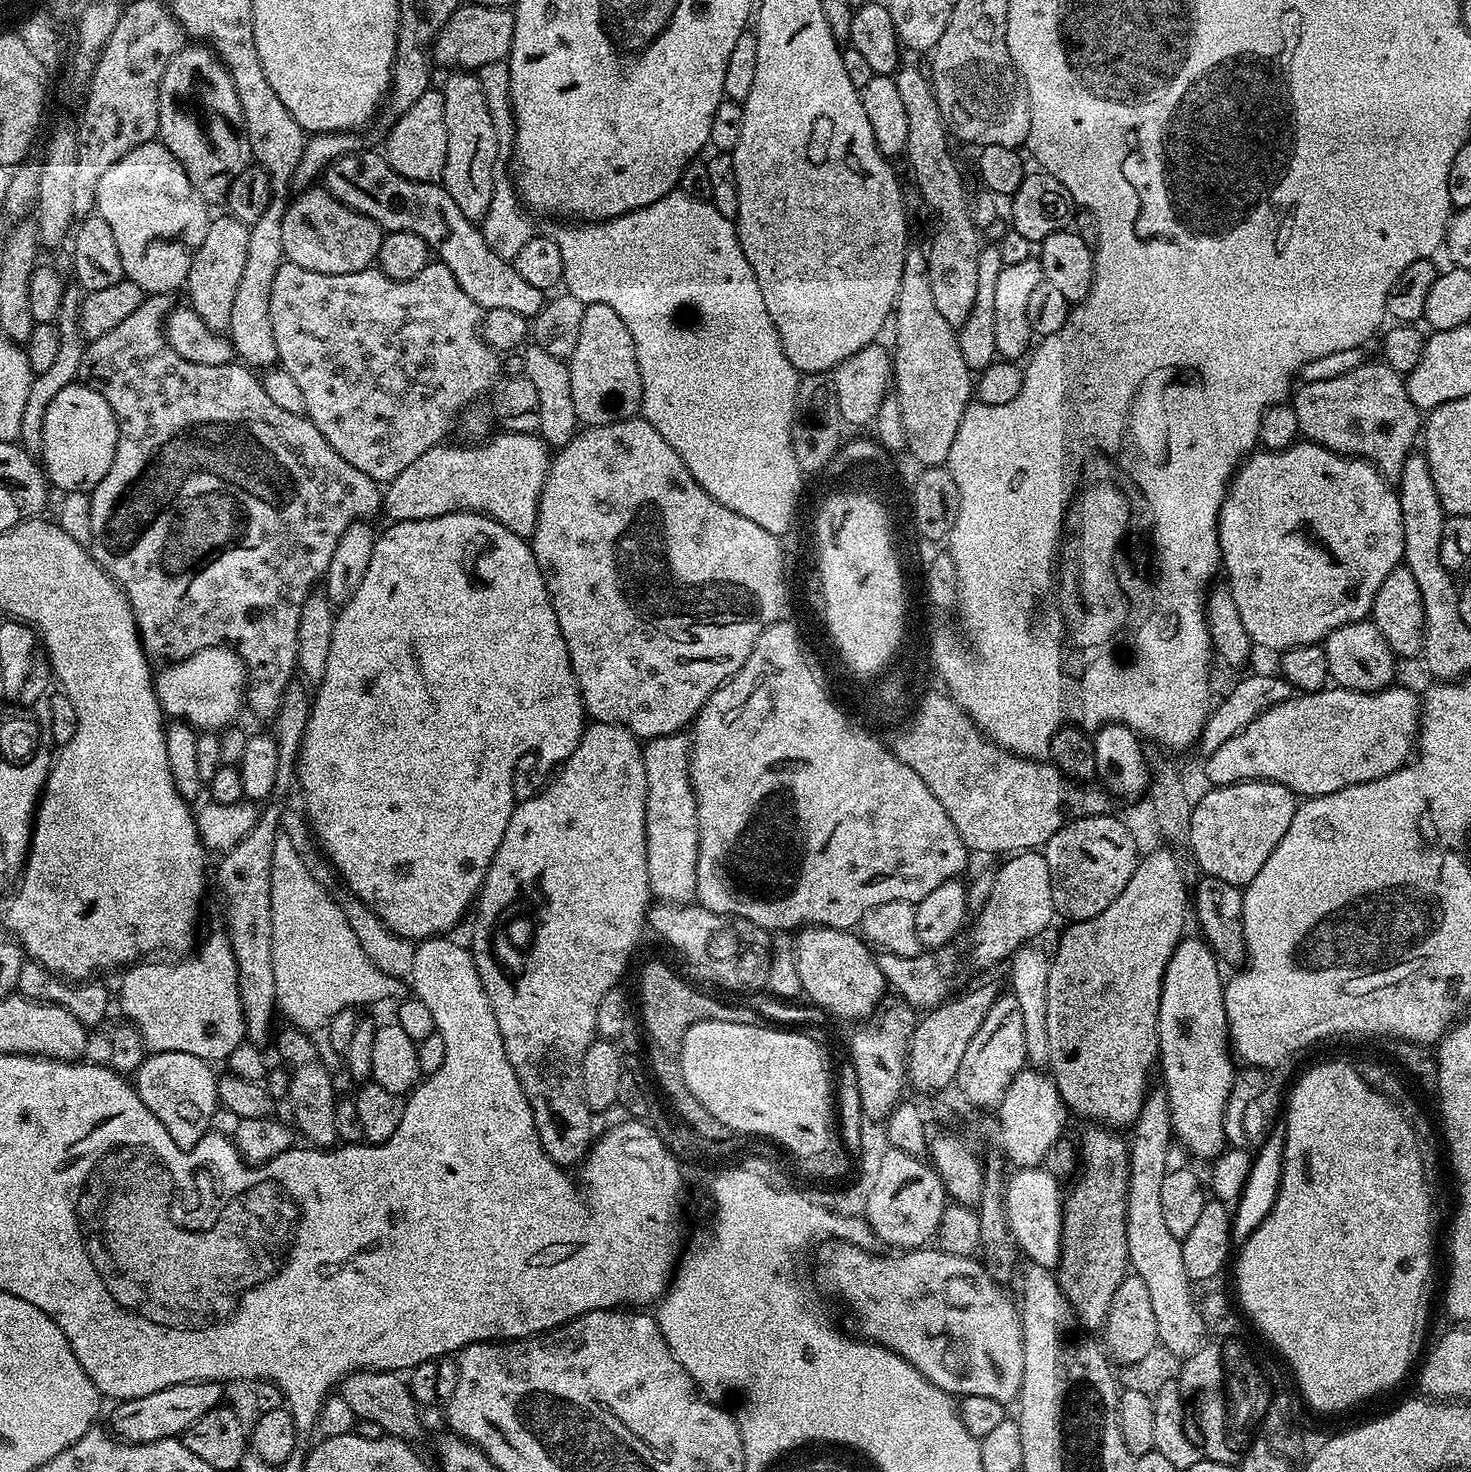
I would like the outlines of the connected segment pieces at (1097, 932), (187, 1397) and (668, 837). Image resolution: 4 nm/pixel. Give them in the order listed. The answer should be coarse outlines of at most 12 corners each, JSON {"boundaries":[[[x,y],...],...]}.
{"boundaries":[[[1167,847],[1050,956],[1069,1113],[1136,1123],[1190,916]],[[225,1385],[166,1386],[122,1400],[112,1428],[129,1444],[179,1437],[221,1407]],[[687,735],[642,748],[646,870],[657,901],[696,900]]]}

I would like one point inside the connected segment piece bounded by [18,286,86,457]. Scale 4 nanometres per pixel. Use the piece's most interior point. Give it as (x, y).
(65, 370)

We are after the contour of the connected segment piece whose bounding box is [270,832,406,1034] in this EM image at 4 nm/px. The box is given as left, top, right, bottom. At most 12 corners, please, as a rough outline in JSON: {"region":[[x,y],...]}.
{"region":[[278,833],[276,1002],[309,1034],[406,992]]}

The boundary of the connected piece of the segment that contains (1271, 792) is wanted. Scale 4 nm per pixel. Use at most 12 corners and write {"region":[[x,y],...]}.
{"region":[[1273,780],[1222,784],[1192,804],[1187,847],[1243,889],[1298,807]]}

